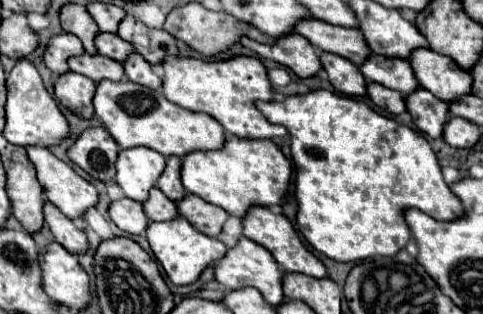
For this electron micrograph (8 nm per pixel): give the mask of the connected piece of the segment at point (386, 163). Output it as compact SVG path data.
M312 89L304 95L290 95L284 101L256 101L256 107L270 123L288 129L296 167L294 197L298 203L298 231L326 257L334 261L358 261L396 255L410 239L410 229L402 217L402 209L406 207L416 207L438 221L452 221L464 215L462 203L448 189L428 141L418 131L376 113L364 101L328 89Z

